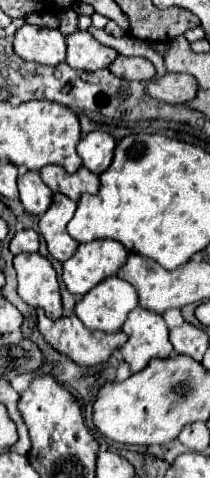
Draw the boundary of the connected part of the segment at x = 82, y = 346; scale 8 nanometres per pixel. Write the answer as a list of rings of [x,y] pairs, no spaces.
[[[37,309],[37,317],[39,317],[39,331],[43,333],[43,337],[45,337],[55,349],[59,349],[63,355],[71,357],[71,359],[73,359],[75,363],[79,363],[79,365],[101,365],[101,363],[105,363],[105,361],[111,357],[111,353],[113,353],[115,349],[123,347],[123,345],[127,343],[127,339],[129,339],[127,333],[123,333],[123,331],[119,331],[119,333],[87,331],[87,327],[85,327],[85,325],[79,321],[79,317],[75,317],[75,315],[65,315],[65,317],[53,321],[53,319],[49,319],[49,317],[45,315],[43,309]]]

